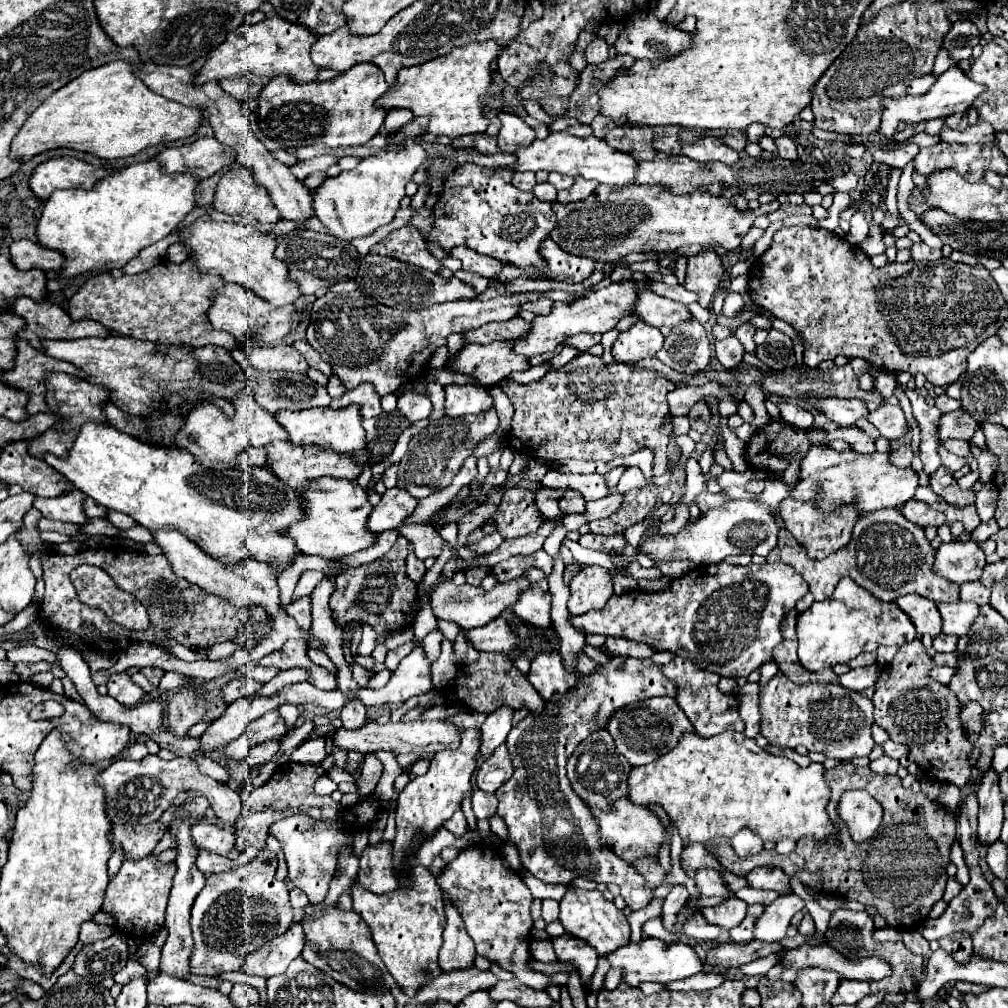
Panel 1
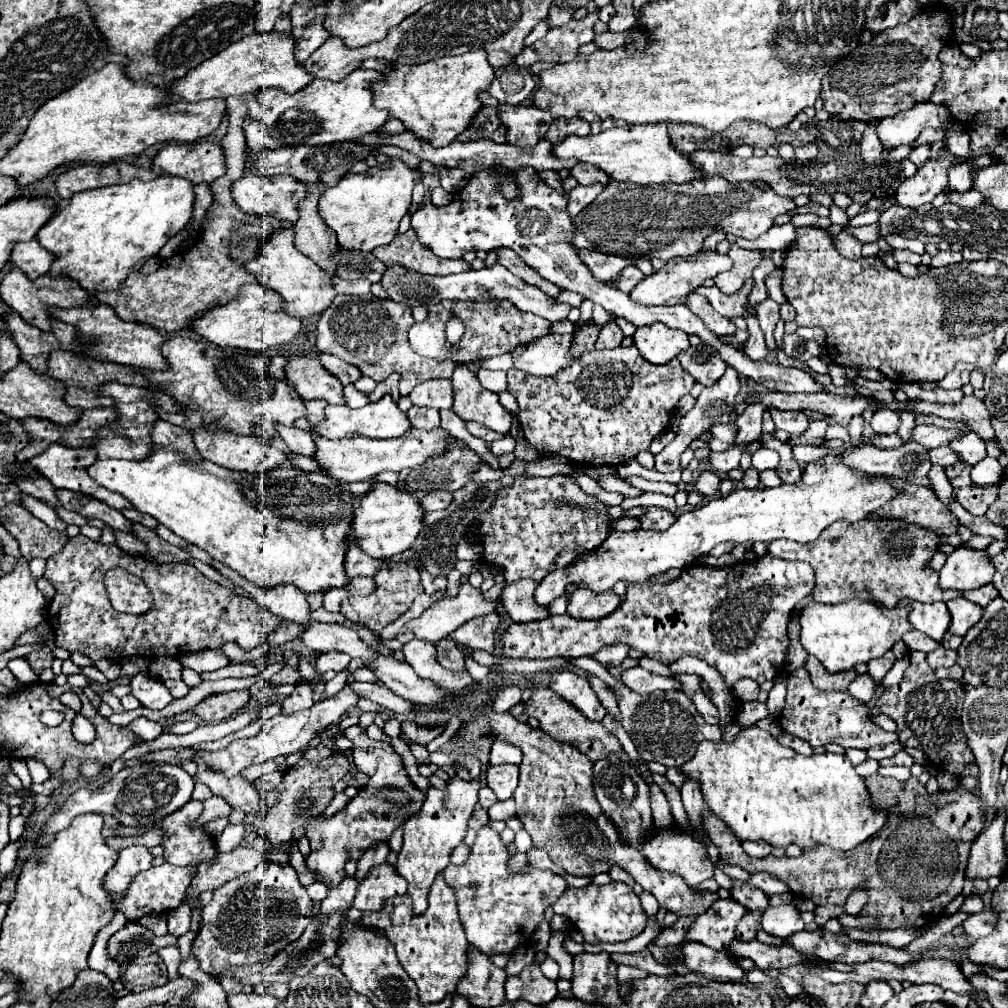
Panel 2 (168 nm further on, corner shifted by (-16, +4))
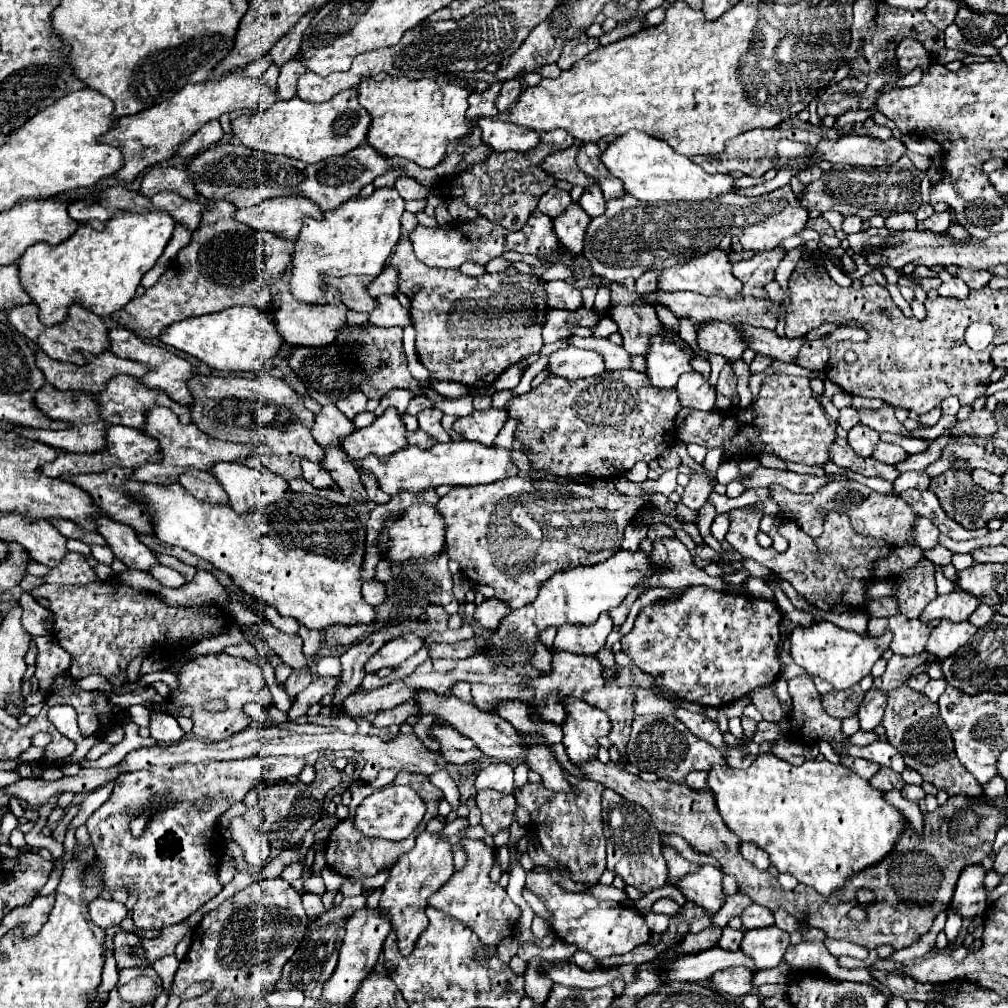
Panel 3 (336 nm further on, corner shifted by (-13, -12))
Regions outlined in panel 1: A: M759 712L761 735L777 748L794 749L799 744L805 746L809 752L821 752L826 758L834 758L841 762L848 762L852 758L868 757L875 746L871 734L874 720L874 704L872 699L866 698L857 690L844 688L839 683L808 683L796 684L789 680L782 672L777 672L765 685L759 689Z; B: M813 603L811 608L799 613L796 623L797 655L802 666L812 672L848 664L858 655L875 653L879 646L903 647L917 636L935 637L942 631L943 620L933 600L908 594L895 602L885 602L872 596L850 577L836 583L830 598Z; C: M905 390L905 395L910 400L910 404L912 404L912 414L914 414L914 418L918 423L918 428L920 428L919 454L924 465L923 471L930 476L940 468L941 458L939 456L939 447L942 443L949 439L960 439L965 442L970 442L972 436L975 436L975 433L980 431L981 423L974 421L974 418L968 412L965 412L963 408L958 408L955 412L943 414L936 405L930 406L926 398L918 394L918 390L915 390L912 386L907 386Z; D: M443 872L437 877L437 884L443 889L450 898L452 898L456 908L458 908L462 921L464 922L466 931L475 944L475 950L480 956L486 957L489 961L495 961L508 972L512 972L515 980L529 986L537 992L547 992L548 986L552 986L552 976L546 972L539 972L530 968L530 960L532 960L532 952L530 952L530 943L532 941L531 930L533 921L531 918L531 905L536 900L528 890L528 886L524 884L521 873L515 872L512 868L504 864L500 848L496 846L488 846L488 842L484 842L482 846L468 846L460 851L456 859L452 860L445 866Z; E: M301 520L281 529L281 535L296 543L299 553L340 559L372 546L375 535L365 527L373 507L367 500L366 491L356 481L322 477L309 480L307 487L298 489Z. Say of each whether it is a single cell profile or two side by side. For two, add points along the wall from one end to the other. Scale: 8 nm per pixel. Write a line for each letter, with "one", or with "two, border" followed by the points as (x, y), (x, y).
A: one
B: two, border (894, 603), (909, 617), (918, 635)
C: two, border (943, 414), (938, 423), (938, 437), (941, 443)
D: one
E: one

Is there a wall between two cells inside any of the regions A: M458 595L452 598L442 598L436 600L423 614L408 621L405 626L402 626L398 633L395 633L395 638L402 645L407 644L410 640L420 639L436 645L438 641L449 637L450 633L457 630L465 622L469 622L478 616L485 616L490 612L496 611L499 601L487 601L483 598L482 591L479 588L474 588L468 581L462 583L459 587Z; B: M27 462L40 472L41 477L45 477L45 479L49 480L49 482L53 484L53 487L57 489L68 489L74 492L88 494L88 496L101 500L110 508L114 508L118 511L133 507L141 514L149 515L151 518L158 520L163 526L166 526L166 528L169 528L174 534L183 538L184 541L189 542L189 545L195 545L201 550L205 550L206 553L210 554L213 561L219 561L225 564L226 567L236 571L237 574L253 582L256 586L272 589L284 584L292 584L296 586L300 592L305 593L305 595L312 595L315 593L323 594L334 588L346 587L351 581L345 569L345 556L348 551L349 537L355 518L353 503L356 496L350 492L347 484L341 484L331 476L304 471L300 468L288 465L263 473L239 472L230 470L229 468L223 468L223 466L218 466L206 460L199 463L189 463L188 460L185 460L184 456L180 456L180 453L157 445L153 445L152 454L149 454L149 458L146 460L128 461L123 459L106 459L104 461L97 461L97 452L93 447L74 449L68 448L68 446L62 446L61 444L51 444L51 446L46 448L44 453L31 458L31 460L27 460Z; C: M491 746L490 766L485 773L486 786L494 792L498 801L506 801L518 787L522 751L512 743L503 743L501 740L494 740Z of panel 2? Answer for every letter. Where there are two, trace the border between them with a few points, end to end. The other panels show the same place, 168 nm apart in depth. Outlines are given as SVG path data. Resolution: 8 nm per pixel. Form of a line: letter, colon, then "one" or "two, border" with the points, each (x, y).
A: one
B: two, border (96, 460), (87, 469), (87, 472), (103, 487), (123, 495), (133, 506)
C: two, border (490, 765), (510, 763), (518, 766)

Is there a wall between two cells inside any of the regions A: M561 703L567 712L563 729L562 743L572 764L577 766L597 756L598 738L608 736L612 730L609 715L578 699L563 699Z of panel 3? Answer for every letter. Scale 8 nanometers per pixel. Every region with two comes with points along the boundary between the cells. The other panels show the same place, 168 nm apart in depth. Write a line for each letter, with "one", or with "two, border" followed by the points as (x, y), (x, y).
A: one

